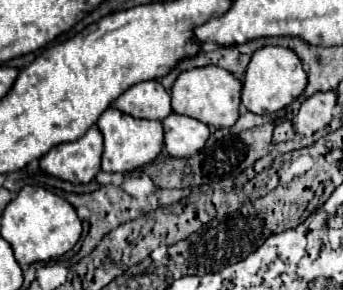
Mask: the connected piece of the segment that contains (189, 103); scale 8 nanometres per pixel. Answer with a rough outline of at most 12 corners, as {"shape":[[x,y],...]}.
{"shape":[[207,65],[183,71],[173,111],[209,127],[239,119],[241,79]]}

